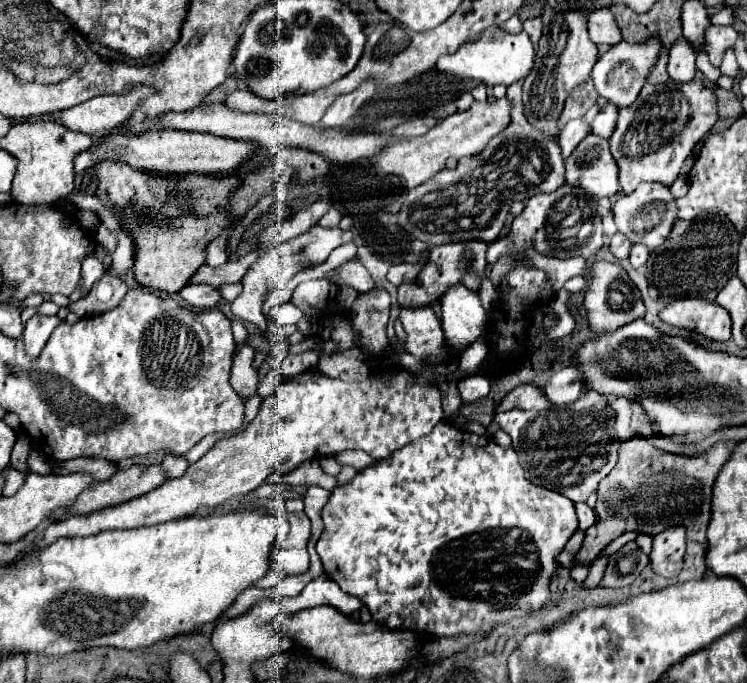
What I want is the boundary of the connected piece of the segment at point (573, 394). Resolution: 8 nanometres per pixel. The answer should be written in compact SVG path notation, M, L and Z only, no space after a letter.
M575 366L561 368L541 388L543 388L545 398L555 406L571 404L583 392L583 384L579 382L579 370Z

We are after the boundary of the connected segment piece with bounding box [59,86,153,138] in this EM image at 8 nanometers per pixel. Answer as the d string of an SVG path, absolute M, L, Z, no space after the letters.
M135 86L125 94L95 96L83 104L77 104L75 108L61 112L59 120L69 130L101 138L121 126L131 116L135 106L151 92L153 90L147 86Z

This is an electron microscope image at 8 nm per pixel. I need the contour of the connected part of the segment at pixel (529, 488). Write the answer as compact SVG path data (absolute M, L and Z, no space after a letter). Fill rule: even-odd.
M441 420L431 434L419 438L419 442L411 442L411 446L403 446L403 450L395 450L385 460L377 460L369 468L357 472L357 476L345 484L337 486L325 504L323 512L323 532L317 542L317 554L321 556L325 574L333 578L341 590L357 596L371 612L371 618L379 626L387 626L389 630L411 630L415 634L427 634L429 638L445 638L445 636L461 636L461 634L479 634L491 632L493 628L523 618L535 610L539 610L549 598L549 580L559 568L555 556L563 550L565 542L577 530L575 504L547 488L539 488L529 482L523 474L523 468L515 456L513 448L499 446L491 436L477 436L457 426Z

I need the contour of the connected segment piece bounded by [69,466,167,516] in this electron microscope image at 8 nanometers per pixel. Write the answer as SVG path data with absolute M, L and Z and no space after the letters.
M133 466L129 470L117 470L107 480L95 480L95 486L87 490L87 494L79 494L79 502L69 510L71 516L79 514L91 514L103 508L111 508L117 504L123 504L127 500L133 500L141 494L151 492L159 486L159 482L165 482L165 474L161 466Z

